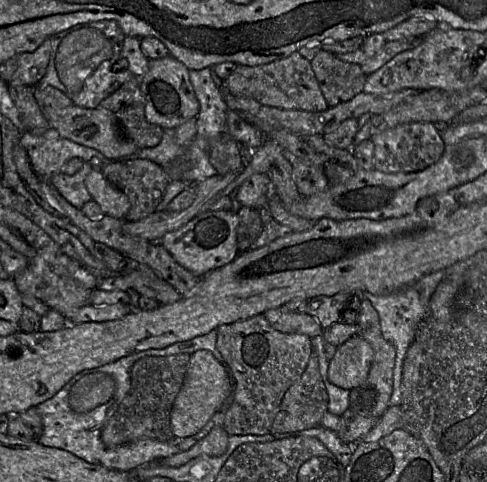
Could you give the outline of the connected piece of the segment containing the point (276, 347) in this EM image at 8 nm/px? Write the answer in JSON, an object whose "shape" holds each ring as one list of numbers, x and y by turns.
{"shape":[[259,314,219,326,216,348,233,377,233,401,225,414,224,430,229,436,270,433,286,391,307,367,312,353,311,338,306,334,279,332]]}

